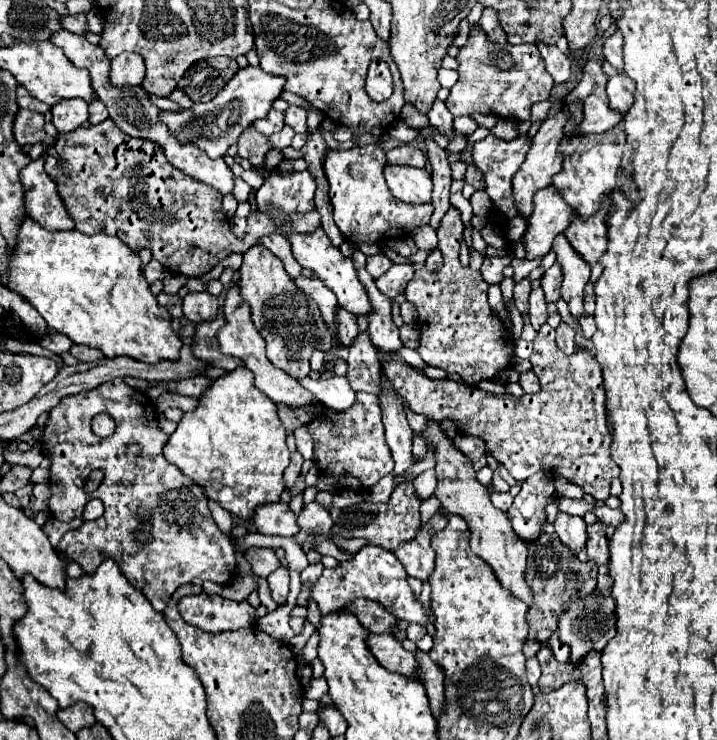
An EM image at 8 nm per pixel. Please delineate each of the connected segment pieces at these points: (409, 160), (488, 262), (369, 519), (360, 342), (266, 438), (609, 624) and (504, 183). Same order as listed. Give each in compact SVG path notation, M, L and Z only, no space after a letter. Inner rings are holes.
M400 145L386 151L386 163L390 165L410 165L410 167L424 167L426 157L418 147Z
M486 257L484 259L484 265L480 269L482 277L486 283L500 283L504 279L502 275L502 269L510 263L508 257Z
M404 481L404 483L396 485L388 503L362 501L354 507L348 507L348 509L332 507L330 509L330 515L334 519L332 533L338 533L338 537L342 537L342 539L360 537L360 539L366 539L366 543L370 543L370 545L378 545L382 549L394 551L400 543L406 543L406 541L414 539L416 529L420 525L418 509L420 509L420 499L416 497L412 483Z
M368 331L356 335L352 345L348 347L348 379L354 391L366 391L380 395L382 393L382 369L376 355L376 347L372 345Z
M244 365L214 379L210 387L198 397L196 409L182 415L176 431L164 445L164 457L194 483L202 487L214 485L218 491L208 491L208 497L242 519L252 519L258 505L274 503L280 499L284 491L282 473L290 463L290 453L286 449L286 431L278 419L278 409L268 397L264 397L264 393L256 389L252 371L248 371ZM226 491L230 491L230 499L224 497Z
M590 593L588 597L584 597L584 601L570 601L568 611L564 613L564 617L560 617L560 641L568 643L572 649L570 661L580 661L580 657L584 657L584 653L588 653L590 649L602 651L604 645L614 637L616 633L616 617L614 617L614 601L612 597L608 597L604 603L598 601L596 593Z
M488 135L482 141L474 143L474 147L472 147L474 165L484 173L486 193L492 199L494 215L502 215L504 221L518 215L516 207L512 205L512 177L518 171L518 167L522 165L528 149L530 149L530 139L526 139L526 135L518 135L514 141L502 141L498 137L494 137L494 135Z

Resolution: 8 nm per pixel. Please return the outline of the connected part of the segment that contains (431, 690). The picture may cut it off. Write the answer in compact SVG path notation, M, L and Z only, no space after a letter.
M418 649L416 653L416 661L420 667L420 681L426 689L426 695L430 699L430 707L432 707L432 715L434 719L438 719L444 713L444 671L442 667L430 659L430 655L422 649Z

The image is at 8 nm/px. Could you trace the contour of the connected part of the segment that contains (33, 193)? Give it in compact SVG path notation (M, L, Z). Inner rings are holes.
M38 157L20 171L20 183L24 189L24 205L28 217L32 217L48 231L74 227L64 209L64 203L56 193L54 181L44 171L44 157Z

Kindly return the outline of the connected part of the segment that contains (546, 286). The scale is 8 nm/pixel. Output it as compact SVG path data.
M552 265L544 275L542 275L542 289L546 293L548 303L556 303L560 299L560 265Z

